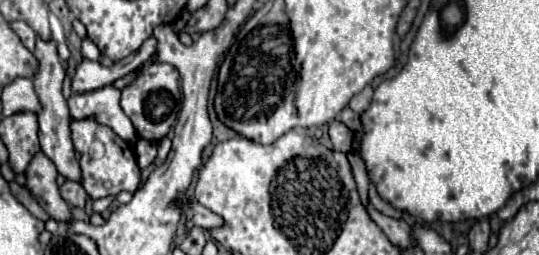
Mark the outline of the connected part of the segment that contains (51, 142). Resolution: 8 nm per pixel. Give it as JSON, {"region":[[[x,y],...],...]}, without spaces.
{"region":[[[40,36],[36,38],[36,50],[34,56],[40,62],[40,70],[34,76],[34,86],[38,92],[38,98],[42,102],[42,112],[38,114],[38,138],[40,138],[40,148],[42,152],[56,164],[58,172],[68,178],[68,180],[80,180],[80,166],[78,166],[78,158],[72,146],[72,138],[70,138],[70,114],[68,114],[68,104],[62,96],[62,82],[66,78],[64,66],[58,58],[58,50],[56,50],[56,42],[54,40],[42,40]]]}

